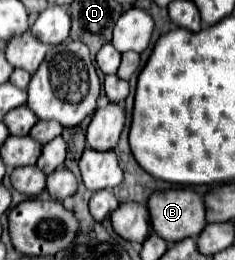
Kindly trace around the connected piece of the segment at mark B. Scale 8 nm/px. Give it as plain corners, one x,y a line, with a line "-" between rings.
191,189
155,191
147,207
153,231
169,243
197,237
207,225
203,199

